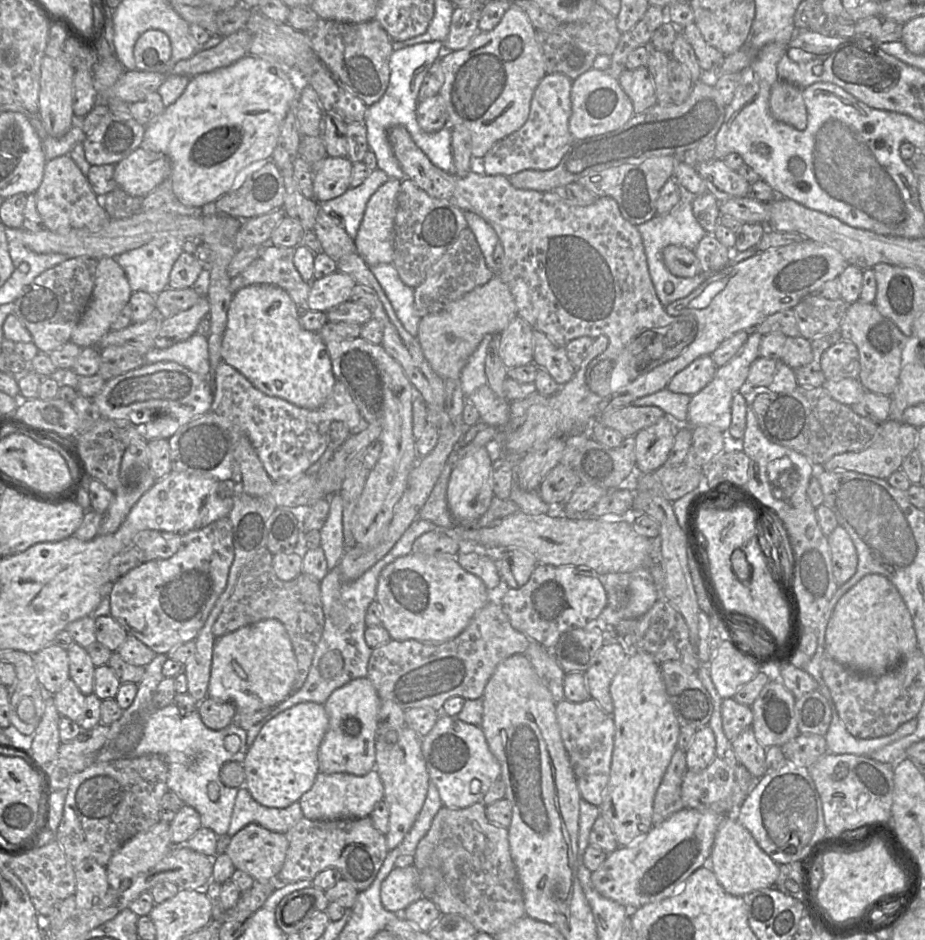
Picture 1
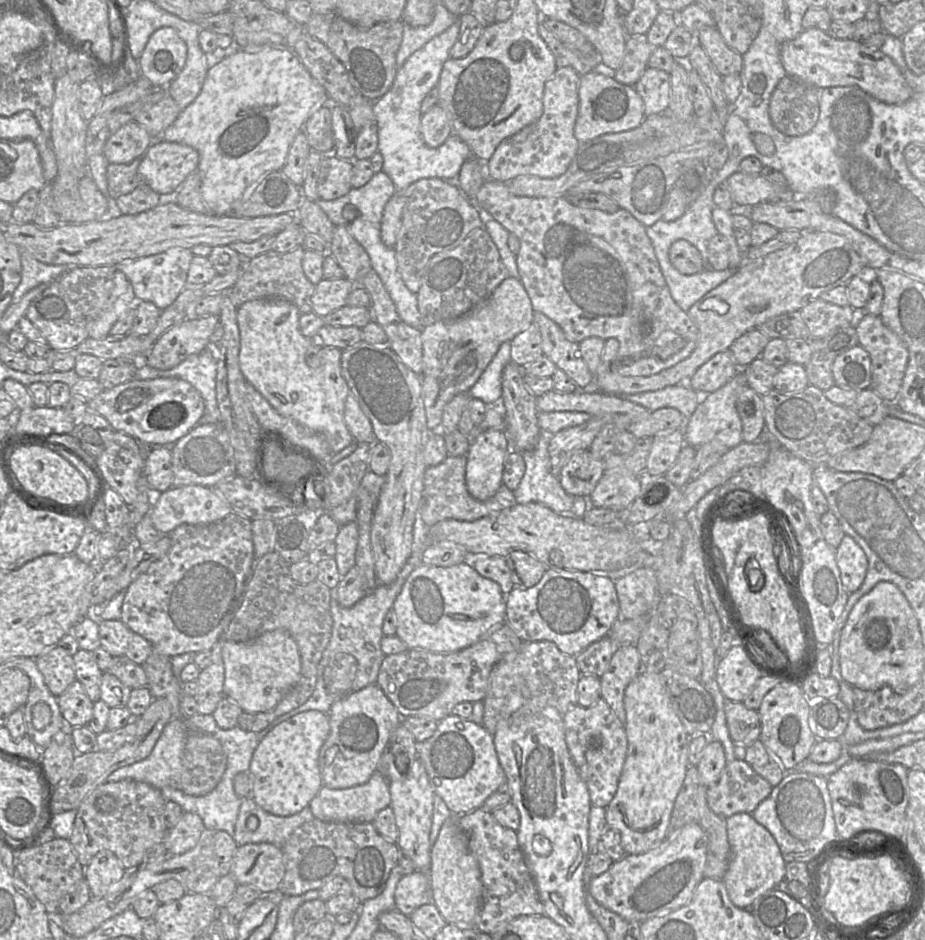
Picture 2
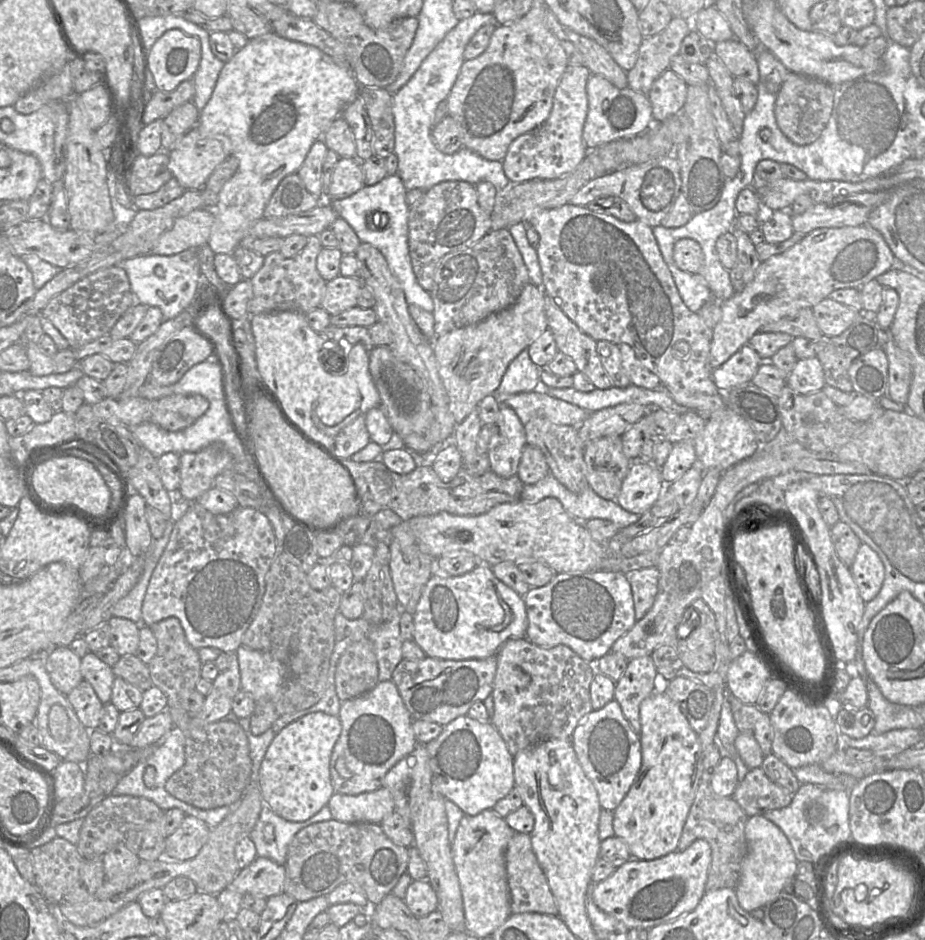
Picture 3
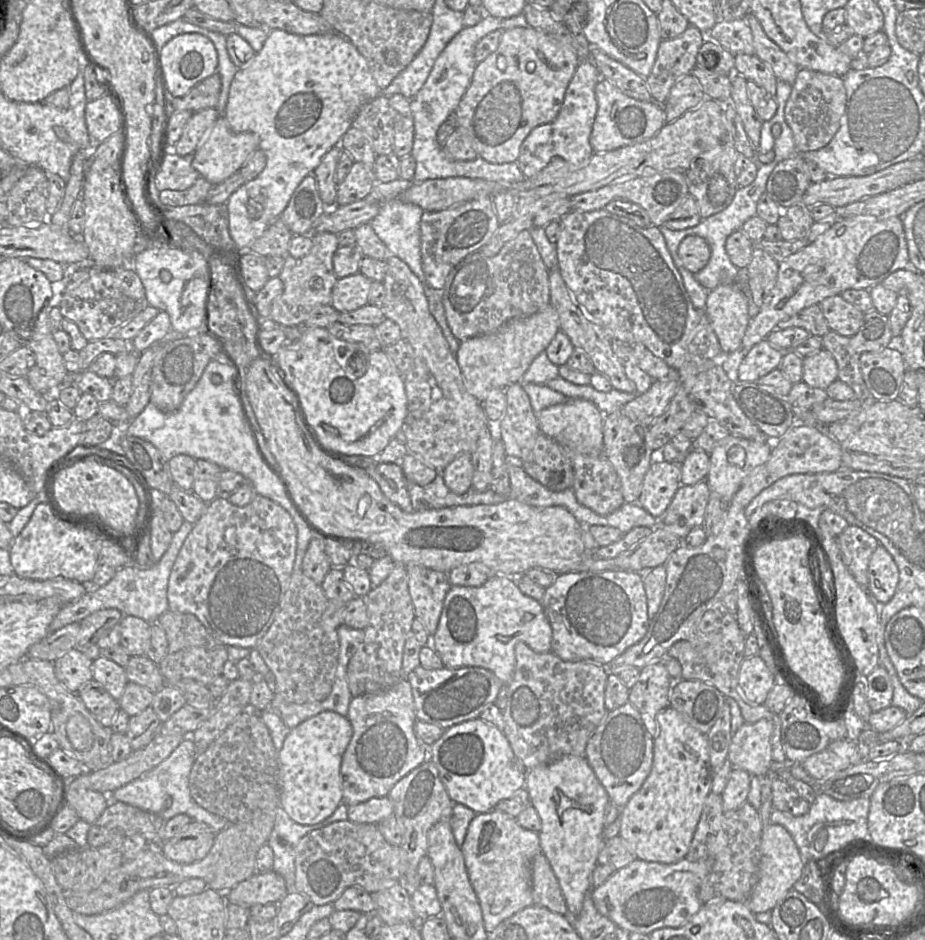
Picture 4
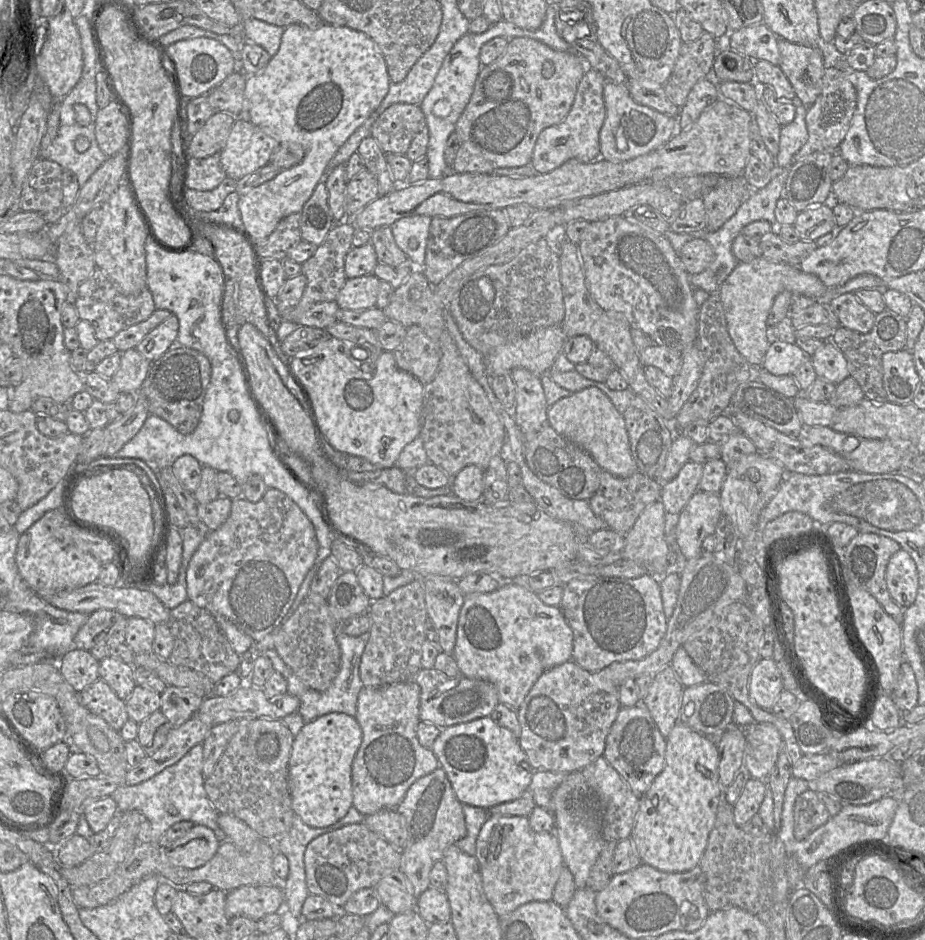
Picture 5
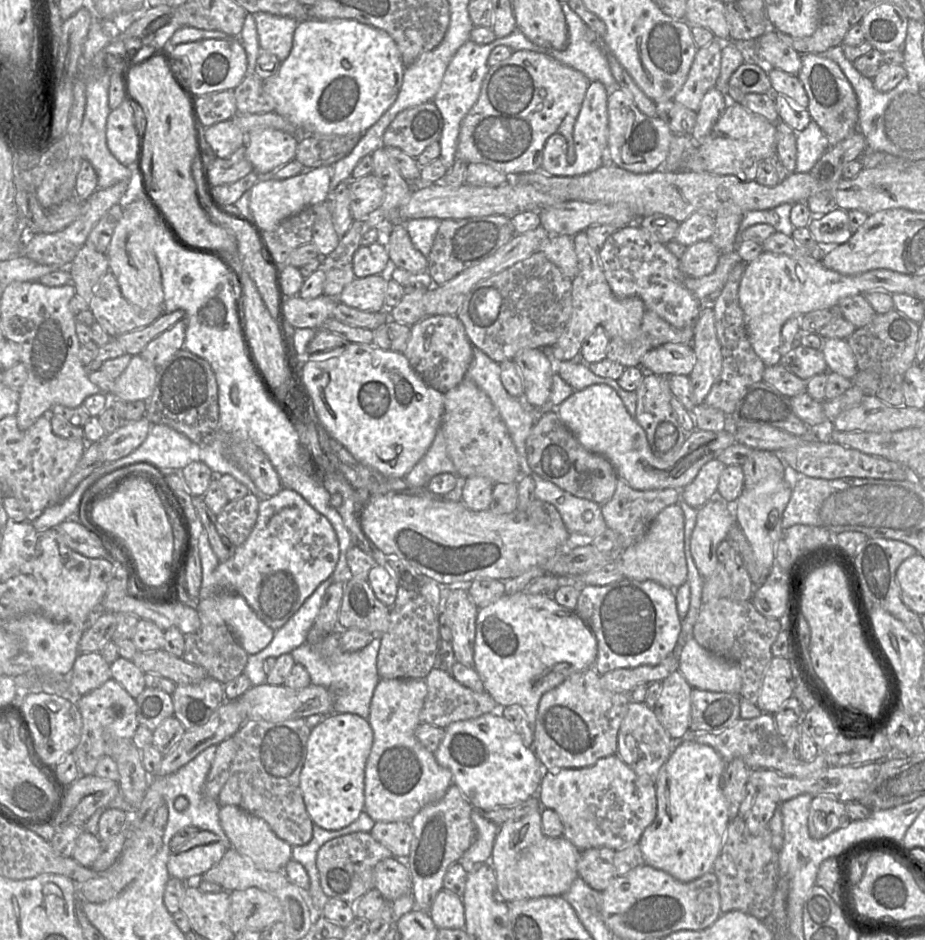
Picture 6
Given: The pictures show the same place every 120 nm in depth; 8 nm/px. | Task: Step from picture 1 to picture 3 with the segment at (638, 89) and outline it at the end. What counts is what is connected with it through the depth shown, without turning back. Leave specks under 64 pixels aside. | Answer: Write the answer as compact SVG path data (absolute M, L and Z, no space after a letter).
M670 69L665 70L652 84L647 97L652 106L654 123L661 123L682 109L688 84Z

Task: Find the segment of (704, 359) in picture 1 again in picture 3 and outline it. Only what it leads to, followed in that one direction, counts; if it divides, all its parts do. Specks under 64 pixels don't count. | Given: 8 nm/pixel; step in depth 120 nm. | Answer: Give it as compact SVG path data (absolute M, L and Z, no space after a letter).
M746 344L721 366L713 369L713 381L722 392L749 383L762 362L759 354Z

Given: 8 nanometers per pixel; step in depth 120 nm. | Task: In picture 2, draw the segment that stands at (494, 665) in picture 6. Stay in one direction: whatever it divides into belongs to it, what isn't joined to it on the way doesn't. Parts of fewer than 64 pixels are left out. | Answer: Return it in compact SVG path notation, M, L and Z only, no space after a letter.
M466 562L439 567L421 563L405 579L392 606L396 634L410 649L436 653L462 650L506 623L506 594Z

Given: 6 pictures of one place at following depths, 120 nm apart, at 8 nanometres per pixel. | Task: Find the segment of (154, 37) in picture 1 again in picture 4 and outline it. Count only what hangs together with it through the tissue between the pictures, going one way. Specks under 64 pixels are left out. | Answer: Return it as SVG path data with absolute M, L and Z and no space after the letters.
M184 33L173 37L160 49L160 62L168 94L182 97L196 84L216 73L218 57L209 38L198 33Z

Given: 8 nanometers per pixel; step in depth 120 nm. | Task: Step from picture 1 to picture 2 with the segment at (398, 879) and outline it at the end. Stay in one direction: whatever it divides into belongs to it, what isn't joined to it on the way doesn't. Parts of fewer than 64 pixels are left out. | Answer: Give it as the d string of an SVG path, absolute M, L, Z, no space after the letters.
M415 870L404 875L397 883L394 899L396 910L408 917L418 907L432 904L432 894L427 873Z

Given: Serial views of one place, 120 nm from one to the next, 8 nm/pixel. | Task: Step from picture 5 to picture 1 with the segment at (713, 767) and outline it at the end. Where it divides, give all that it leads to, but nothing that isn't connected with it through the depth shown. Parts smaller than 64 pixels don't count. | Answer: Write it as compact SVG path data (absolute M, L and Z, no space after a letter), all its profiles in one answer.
M629 651L612 679L610 694L614 706L614 748L609 782L599 809L619 846L628 846L654 826L654 797L678 748L680 725L665 689L660 664L647 653Z

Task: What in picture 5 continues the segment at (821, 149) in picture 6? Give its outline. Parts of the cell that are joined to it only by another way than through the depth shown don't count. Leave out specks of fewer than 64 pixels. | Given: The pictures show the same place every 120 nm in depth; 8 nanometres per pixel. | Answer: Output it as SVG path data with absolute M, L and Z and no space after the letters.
M795 99L791 103L796 107L796 115L790 124L781 128L779 152L775 157L780 169L786 169L794 163L794 155L808 140L808 131L805 122L807 108L800 104L799 99Z

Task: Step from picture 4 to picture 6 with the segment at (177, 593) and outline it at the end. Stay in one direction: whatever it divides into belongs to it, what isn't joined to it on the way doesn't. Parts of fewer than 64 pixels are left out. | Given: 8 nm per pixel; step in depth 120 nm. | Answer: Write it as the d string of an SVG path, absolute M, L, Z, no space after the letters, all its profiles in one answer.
M283 488L276 495L260 501L258 517L249 537L228 560L220 562L214 570L215 587L219 589L218 592L241 595L256 615L276 631L333 574L338 559L339 543L330 521L297 492Z

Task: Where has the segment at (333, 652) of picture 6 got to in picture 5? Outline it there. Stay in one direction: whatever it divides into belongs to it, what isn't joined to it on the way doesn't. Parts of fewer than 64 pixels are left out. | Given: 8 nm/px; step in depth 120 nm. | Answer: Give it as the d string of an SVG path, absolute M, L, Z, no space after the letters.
M340 631L338 632L338 644L341 651L341 668L332 685L325 691L320 692L306 687L283 662L274 649L262 653L262 655L266 655L271 659L275 672L282 674L287 680L287 693L299 699L300 705L297 712L305 722L312 721L319 716L331 712L341 712L352 717L356 715L358 696L363 688L363 683L360 678L360 663L362 654L369 640L369 633L366 632L354 637Z

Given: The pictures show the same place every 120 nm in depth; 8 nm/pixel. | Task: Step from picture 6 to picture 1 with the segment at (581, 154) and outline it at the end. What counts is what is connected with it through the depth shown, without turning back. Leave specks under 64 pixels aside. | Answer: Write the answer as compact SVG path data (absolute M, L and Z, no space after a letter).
M562 73L544 76L533 93L527 121L494 144L482 158L481 170L485 175L510 177L524 170L550 170L559 164L574 140L569 132L572 82Z

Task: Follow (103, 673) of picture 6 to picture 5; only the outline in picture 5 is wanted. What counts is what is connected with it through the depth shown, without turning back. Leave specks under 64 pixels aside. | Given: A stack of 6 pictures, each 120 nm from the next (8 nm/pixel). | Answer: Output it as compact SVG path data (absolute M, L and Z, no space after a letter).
M71 648L57 660L57 666L65 680L79 693L100 679L99 662L89 651Z

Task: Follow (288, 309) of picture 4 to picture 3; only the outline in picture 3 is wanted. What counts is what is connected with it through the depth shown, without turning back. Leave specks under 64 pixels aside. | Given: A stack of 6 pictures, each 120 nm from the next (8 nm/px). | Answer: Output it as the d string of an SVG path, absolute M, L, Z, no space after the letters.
M310 236L304 249L292 258L286 258L280 252L265 256L261 269L249 279L253 287L253 296L247 305L248 313L255 315L295 311L306 315L319 308L327 284L317 270L317 257L322 249L318 236Z

